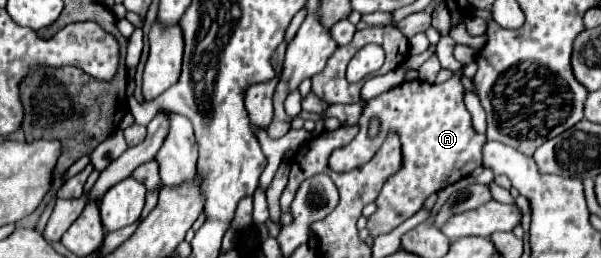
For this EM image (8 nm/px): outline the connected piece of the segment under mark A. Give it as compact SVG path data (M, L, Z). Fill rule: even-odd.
M457 70L449 80L441 84L427 84L423 80L403 82L375 96L367 102L367 108L363 110L363 116L359 120L359 134L349 142L349 146L333 150L333 154L329 156L331 170L349 172L373 158L373 154L383 144L387 132L399 132L403 146L403 168L397 172L397 178L389 178L377 198L379 210L369 218L367 224L373 238L377 234L387 234L397 228L423 206L427 196L461 180L463 174L467 176L483 164L481 148L485 146L487 138L471 128L471 116L463 104L461 74L463 70ZM371 118L381 120L381 132L375 138L369 136Z

